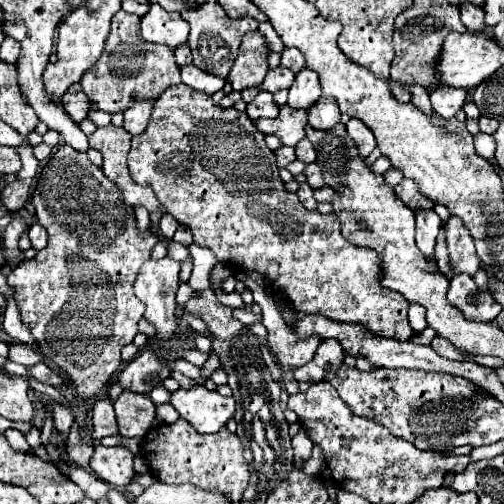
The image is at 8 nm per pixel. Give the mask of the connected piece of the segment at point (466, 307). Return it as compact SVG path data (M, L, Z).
M459 273L451 279L451 287L447 293L451 305L463 311L469 321L493 321L503 309L491 293L477 287L471 275Z

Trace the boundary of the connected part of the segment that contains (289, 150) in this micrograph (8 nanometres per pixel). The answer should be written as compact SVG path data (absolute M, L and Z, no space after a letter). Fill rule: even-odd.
M281 145L275 151L275 159L277 159L277 165L279 167L287 167L291 161L295 161L295 149L293 147L287 147L287 145Z

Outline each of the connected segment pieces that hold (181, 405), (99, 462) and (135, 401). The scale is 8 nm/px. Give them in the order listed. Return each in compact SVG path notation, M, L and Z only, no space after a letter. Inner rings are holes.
M203 385L175 391L171 395L171 405L199 433L215 433L235 415L233 397L223 397L217 391L205 389Z
M95 445L95 455L91 459L91 469L105 483L115 485L115 487L125 487L135 477L133 453L125 447Z
M125 389L117 401L113 401L119 433L125 437L143 439L155 419L155 403L147 395L131 393Z

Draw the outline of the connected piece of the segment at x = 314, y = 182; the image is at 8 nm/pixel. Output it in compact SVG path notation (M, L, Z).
M309 163L303 171L303 175L307 177L307 183L313 187L313 189L321 189L325 183L323 183L323 175L321 175L321 169L317 163Z

